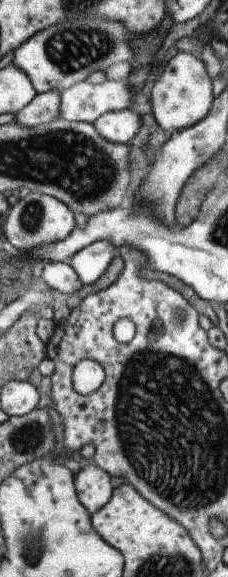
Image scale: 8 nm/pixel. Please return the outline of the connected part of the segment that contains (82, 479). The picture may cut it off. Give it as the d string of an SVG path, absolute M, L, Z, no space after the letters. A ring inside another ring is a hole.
M93 464L80 468L74 475L74 489L77 500L89 514L99 510L113 492L109 475Z

